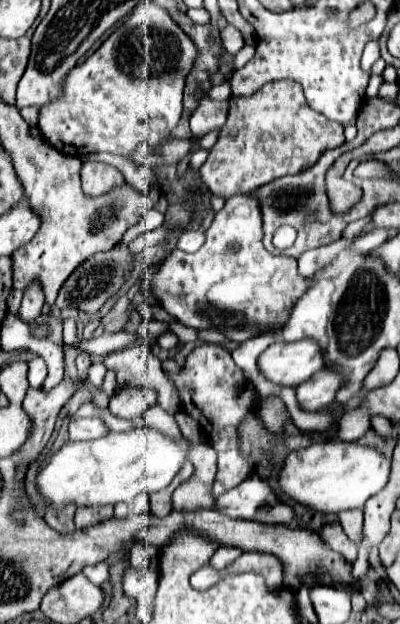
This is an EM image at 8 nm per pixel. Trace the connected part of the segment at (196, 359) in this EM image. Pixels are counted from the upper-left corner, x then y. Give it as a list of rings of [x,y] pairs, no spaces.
[[[219,344],[197,346],[187,356],[183,370],[179,374],[169,374],[169,378],[175,382],[179,390],[183,410],[201,424],[201,428],[205,430],[205,434],[213,442],[213,448],[219,454],[219,470],[213,494],[221,496],[227,490],[239,486],[253,472],[251,458],[243,454],[239,446],[239,424],[253,408],[255,388],[251,388],[247,380],[243,382],[243,370],[235,366],[227,350]]]

